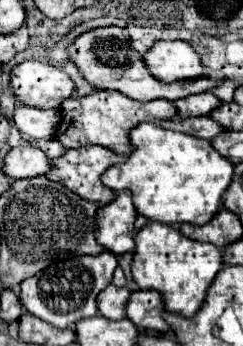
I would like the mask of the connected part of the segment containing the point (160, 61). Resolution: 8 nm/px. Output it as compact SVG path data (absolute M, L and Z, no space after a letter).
M158 40L144 56L150 74L162 82L178 82L178 80L194 80L206 76L206 68L198 52L186 40Z

